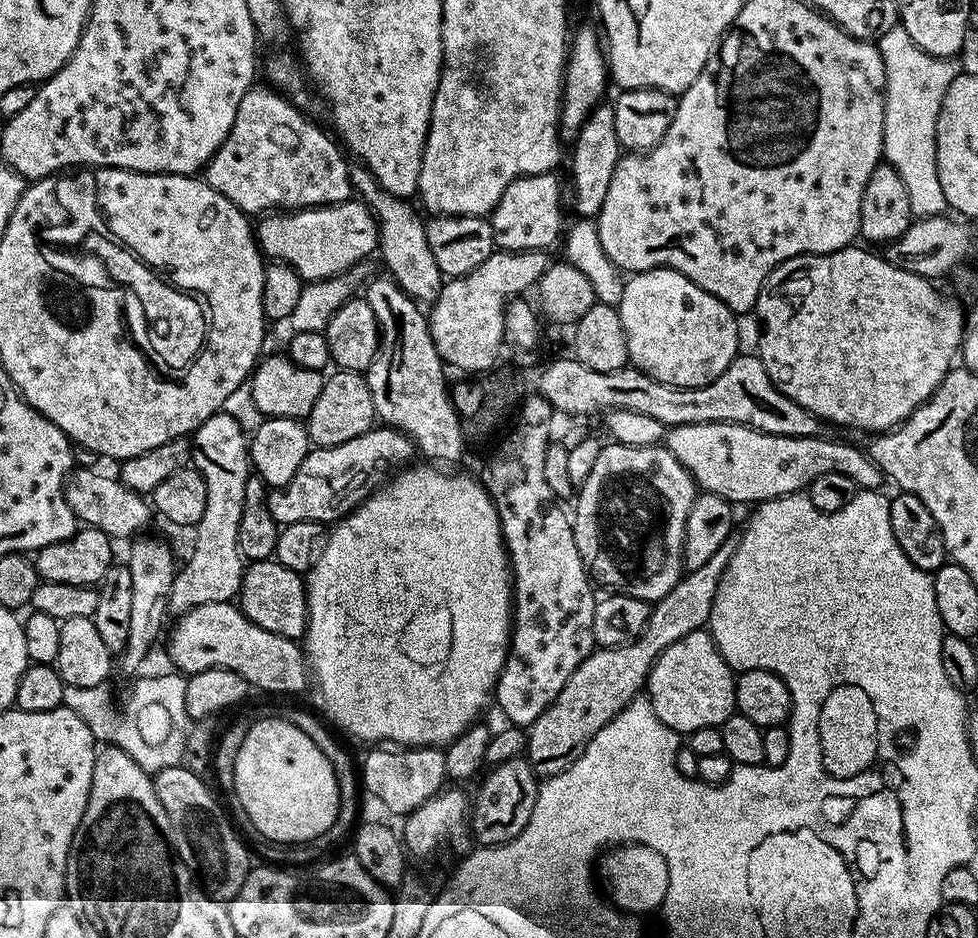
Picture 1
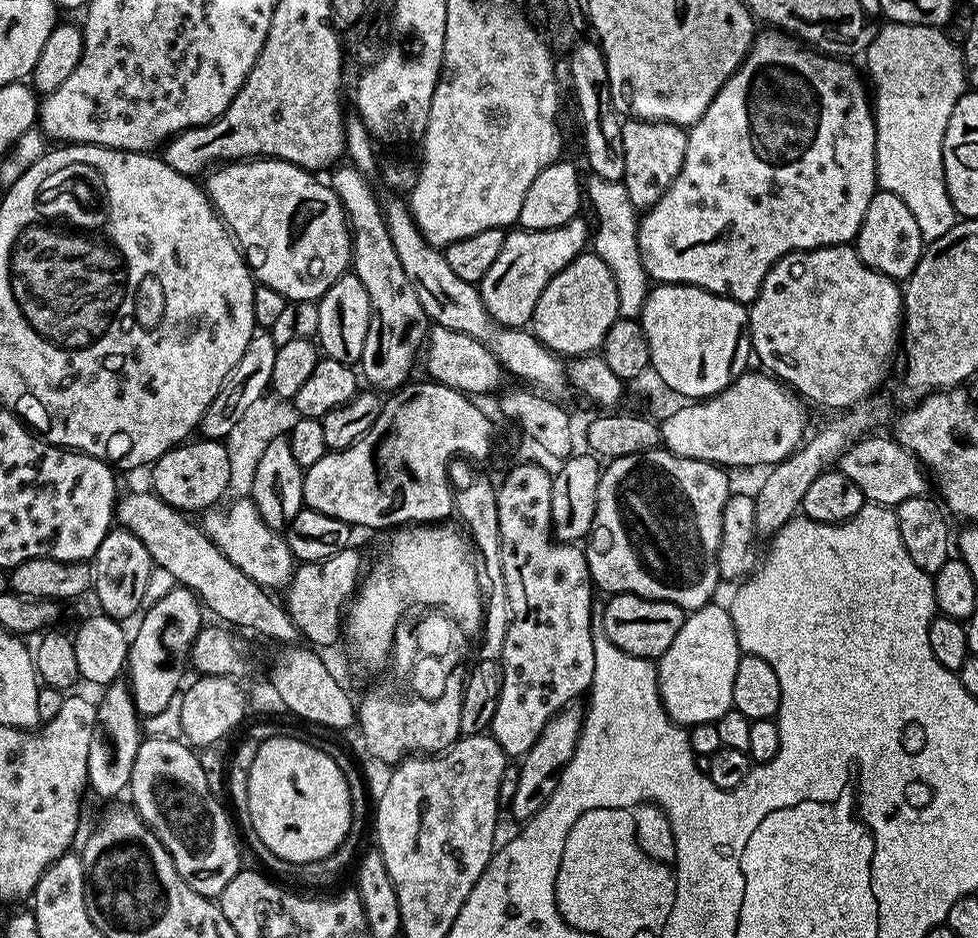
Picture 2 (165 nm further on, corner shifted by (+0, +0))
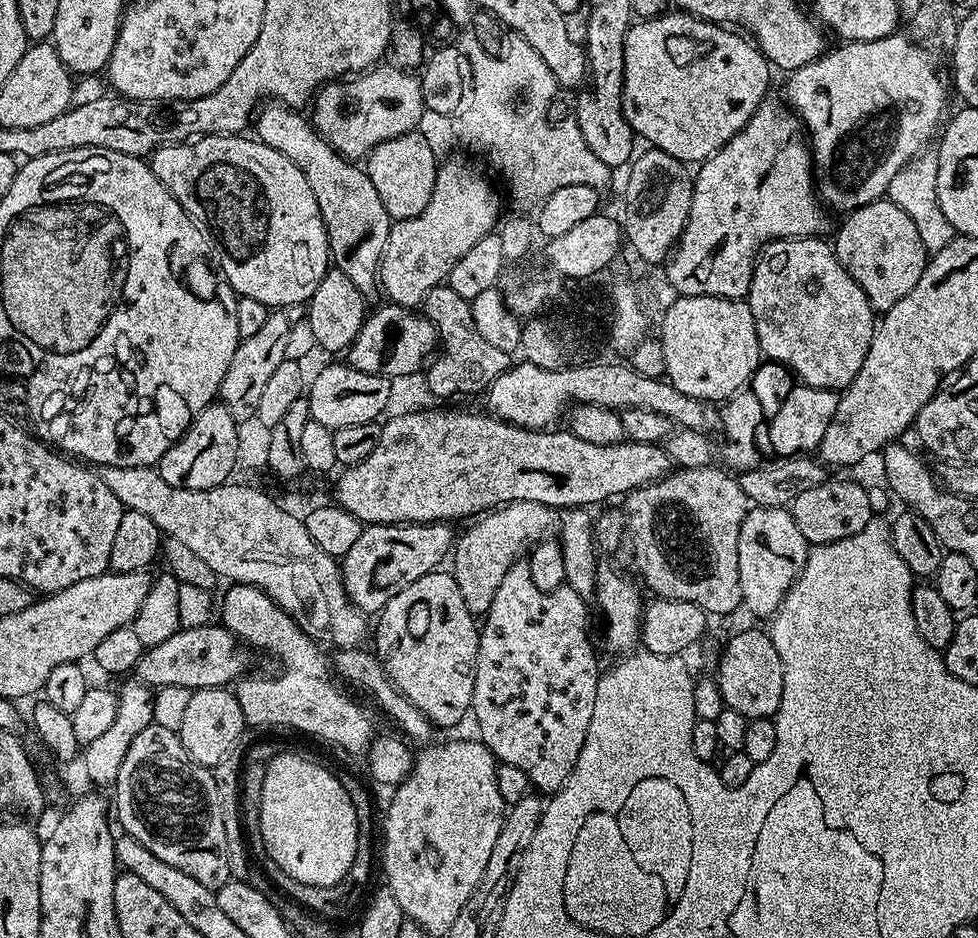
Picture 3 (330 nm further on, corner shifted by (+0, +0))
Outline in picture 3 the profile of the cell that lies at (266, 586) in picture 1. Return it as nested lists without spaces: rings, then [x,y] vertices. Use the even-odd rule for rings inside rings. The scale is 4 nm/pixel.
[[[437,522],[434,524],[369,524],[364,529],[364,533],[354,542],[354,547],[342,557],[342,575],[344,577],[344,589],[349,600],[355,607],[365,614],[379,614],[410,582],[418,582],[426,574],[437,571],[440,564],[449,559],[454,548],[453,525],[448,522]]]

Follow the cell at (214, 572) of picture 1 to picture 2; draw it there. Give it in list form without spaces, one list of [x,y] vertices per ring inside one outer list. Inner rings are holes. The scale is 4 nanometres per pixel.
[[[183,586],[173,588],[164,598],[143,609],[140,625],[130,636],[126,667],[126,683],[141,717],[161,714],[170,705],[170,698],[181,691],[184,667],[189,667],[192,643],[202,627],[200,612],[200,597]]]

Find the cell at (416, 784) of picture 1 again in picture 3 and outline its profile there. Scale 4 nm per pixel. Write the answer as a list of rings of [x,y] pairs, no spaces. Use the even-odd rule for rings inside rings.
[[[437,570],[426,574],[422,578],[418,578],[418,582],[410,582],[410,586],[406,586],[406,590],[402,590],[398,594],[394,594],[394,598],[390,598],[390,602],[386,602],[386,606],[378,614],[380,620],[374,624],[374,632],[376,628],[376,645],[374,651],[384,663],[384,670],[391,678],[393,686],[398,689],[403,696],[408,698],[422,712],[426,714],[426,718],[437,729],[452,728],[455,724],[460,724],[464,720],[464,715],[469,715],[472,707],[472,695],[474,694],[474,678],[476,677],[476,655],[478,654],[478,646],[480,645],[480,634],[478,624],[474,621],[474,613],[466,606],[466,602],[462,602],[462,590],[458,590],[458,582],[452,576],[451,571]]]

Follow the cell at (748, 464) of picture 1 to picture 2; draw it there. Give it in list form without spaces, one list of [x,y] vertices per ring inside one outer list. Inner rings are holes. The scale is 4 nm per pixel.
[[[869,434],[857,444],[851,444],[838,461],[838,471],[846,474],[858,490],[862,490],[865,501],[873,504],[895,506],[906,502],[911,496],[922,496],[929,491],[930,476],[909,448],[904,448],[891,435]]]

